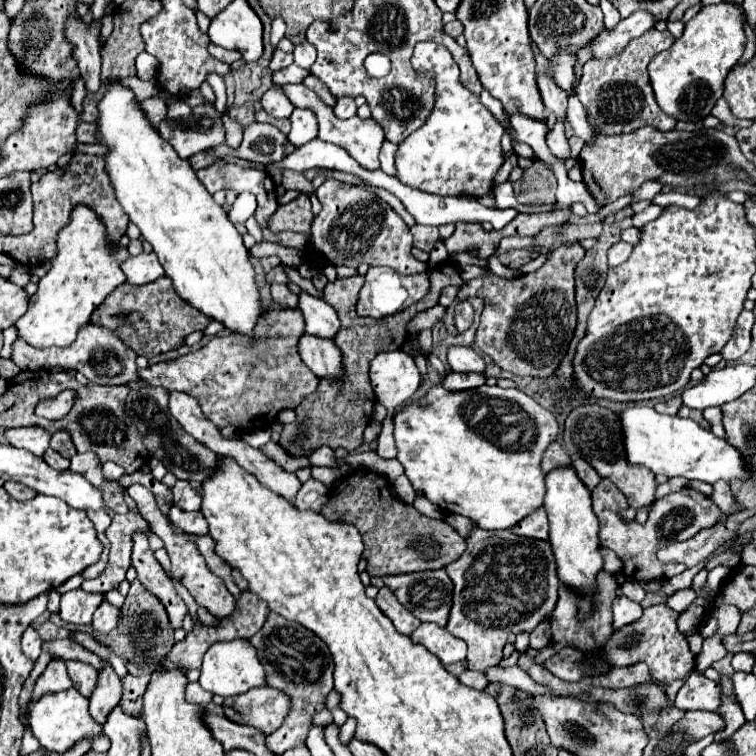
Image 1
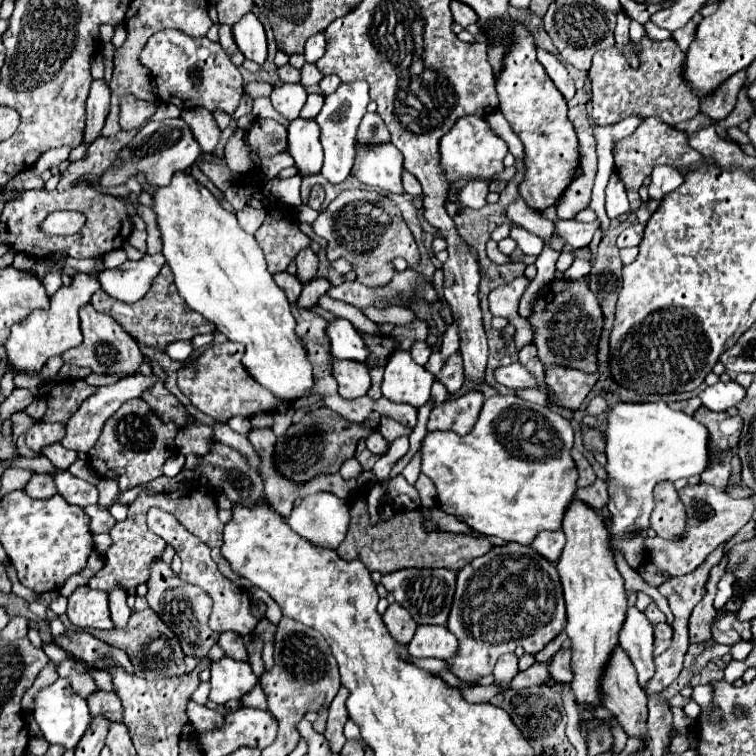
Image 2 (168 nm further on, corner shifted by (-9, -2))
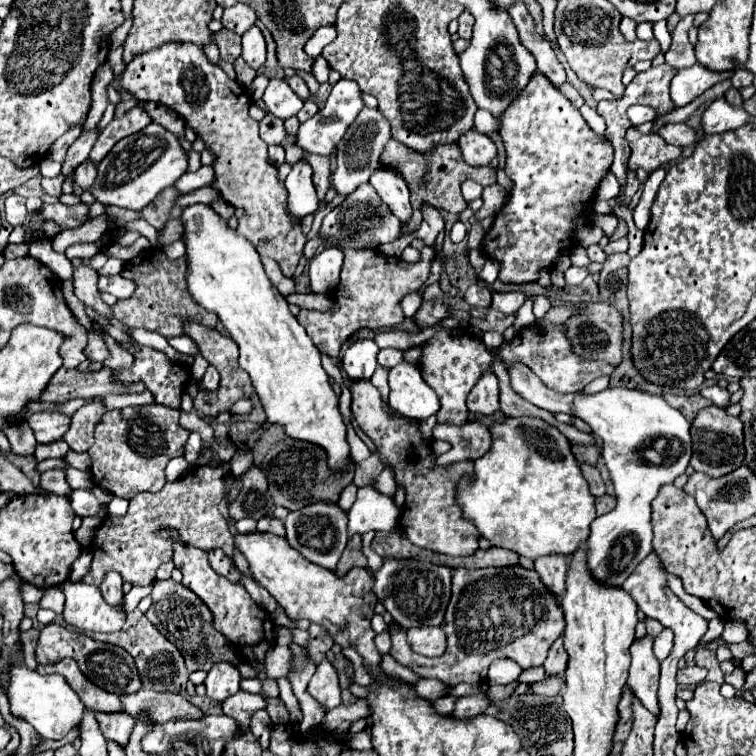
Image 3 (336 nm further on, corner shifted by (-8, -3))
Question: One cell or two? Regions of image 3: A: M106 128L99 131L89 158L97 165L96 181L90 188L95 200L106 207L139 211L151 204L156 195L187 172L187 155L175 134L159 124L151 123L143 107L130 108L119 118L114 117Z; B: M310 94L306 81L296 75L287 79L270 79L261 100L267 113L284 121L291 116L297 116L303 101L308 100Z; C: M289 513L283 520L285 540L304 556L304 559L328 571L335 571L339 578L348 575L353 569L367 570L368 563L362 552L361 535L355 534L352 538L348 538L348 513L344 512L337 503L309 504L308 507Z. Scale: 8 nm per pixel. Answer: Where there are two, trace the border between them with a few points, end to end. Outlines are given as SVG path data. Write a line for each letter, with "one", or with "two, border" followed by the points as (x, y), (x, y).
A: two, border (150, 123), (142, 129), (120, 139), (96, 164)
B: two, border (285, 79), (291, 89), (303, 100)
C: two, border (349, 539), (336, 564), (335, 570)

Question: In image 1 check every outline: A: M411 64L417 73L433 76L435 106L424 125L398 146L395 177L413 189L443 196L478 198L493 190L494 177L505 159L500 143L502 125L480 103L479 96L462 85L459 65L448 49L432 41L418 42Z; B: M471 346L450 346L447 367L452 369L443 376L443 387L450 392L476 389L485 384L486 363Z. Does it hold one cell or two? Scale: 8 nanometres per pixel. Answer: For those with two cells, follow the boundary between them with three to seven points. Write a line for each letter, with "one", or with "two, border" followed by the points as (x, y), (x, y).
A: one
B: two, border (452, 372), (479, 372), (483, 374)

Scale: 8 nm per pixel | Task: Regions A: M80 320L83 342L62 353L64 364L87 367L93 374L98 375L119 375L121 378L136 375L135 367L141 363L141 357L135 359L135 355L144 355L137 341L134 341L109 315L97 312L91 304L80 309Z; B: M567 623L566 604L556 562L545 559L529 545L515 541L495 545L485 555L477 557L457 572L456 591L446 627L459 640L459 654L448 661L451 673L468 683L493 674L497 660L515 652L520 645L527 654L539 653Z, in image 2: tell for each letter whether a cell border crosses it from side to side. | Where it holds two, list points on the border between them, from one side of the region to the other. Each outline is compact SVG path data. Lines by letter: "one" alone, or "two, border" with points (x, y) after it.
A: one
B: one

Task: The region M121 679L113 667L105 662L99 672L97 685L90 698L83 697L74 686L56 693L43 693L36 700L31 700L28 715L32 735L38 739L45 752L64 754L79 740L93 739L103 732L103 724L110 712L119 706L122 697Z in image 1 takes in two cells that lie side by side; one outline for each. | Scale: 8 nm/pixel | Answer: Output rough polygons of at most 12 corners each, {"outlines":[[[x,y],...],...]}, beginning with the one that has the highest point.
{"outlines":[[[105,662],[89,698],[89,712],[103,726],[122,697],[121,679]],[[74,686],[31,700],[32,735],[64,754],[103,732]]]}

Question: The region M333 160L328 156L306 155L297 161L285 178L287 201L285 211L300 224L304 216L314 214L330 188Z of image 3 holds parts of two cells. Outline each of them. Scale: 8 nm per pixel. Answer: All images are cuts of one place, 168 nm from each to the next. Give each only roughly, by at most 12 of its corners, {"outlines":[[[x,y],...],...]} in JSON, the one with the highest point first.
{"outlines":[[[306,155],[317,196],[324,200],[330,188],[332,161]],[[306,158],[284,180],[285,211],[299,224],[321,200]]]}

